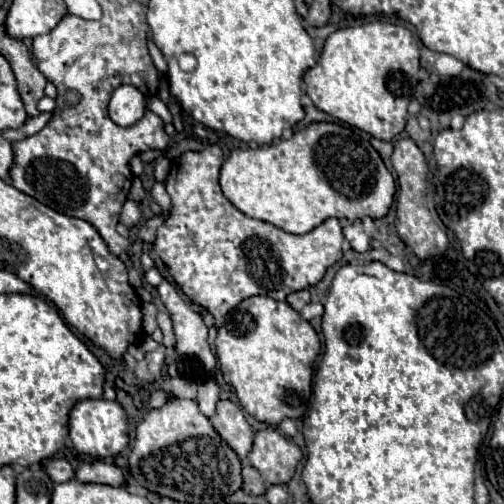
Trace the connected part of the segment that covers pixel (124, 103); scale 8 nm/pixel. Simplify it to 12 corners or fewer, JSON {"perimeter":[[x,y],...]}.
{"perimeter":[[119,86],[109,118],[133,126],[145,114],[145,98],[133,86]]}

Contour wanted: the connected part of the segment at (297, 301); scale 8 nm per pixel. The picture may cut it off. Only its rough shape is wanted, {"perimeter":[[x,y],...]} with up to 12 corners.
{"perimeter":[[309,290],[287,296],[287,302],[299,312],[311,300]]}

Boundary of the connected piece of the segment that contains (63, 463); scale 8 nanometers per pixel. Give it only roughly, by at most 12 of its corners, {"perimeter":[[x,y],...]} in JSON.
{"perimeter":[[65,458],[49,460],[47,474],[53,482],[71,480],[75,470]]}

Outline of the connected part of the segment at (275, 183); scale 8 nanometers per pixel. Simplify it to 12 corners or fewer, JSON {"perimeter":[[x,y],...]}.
{"perimeter":[[353,128],[235,149],[221,190],[291,234],[383,218],[395,180]]}

